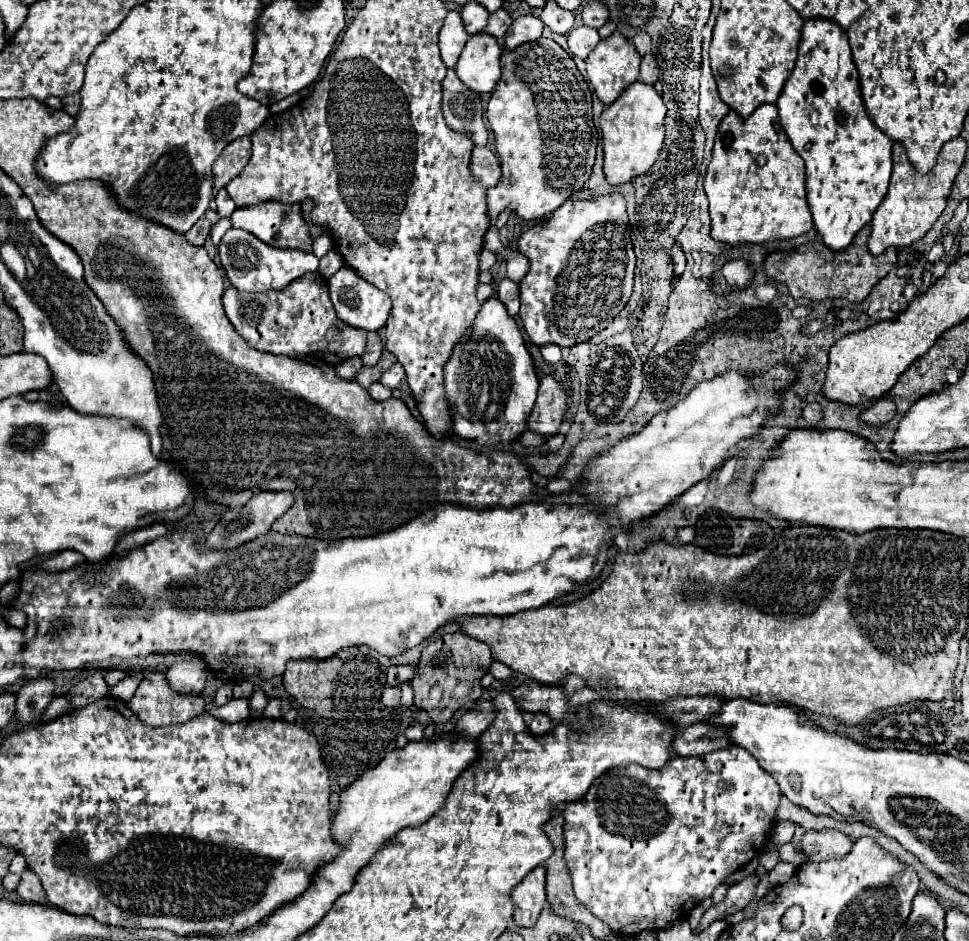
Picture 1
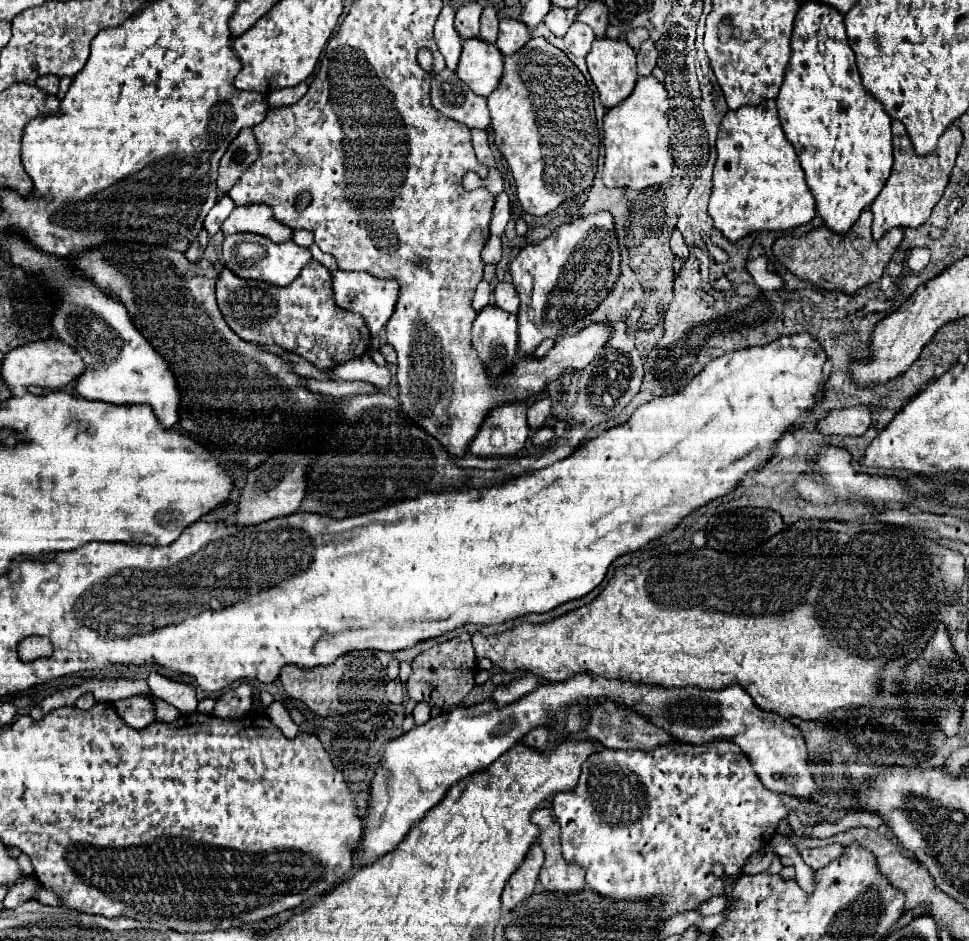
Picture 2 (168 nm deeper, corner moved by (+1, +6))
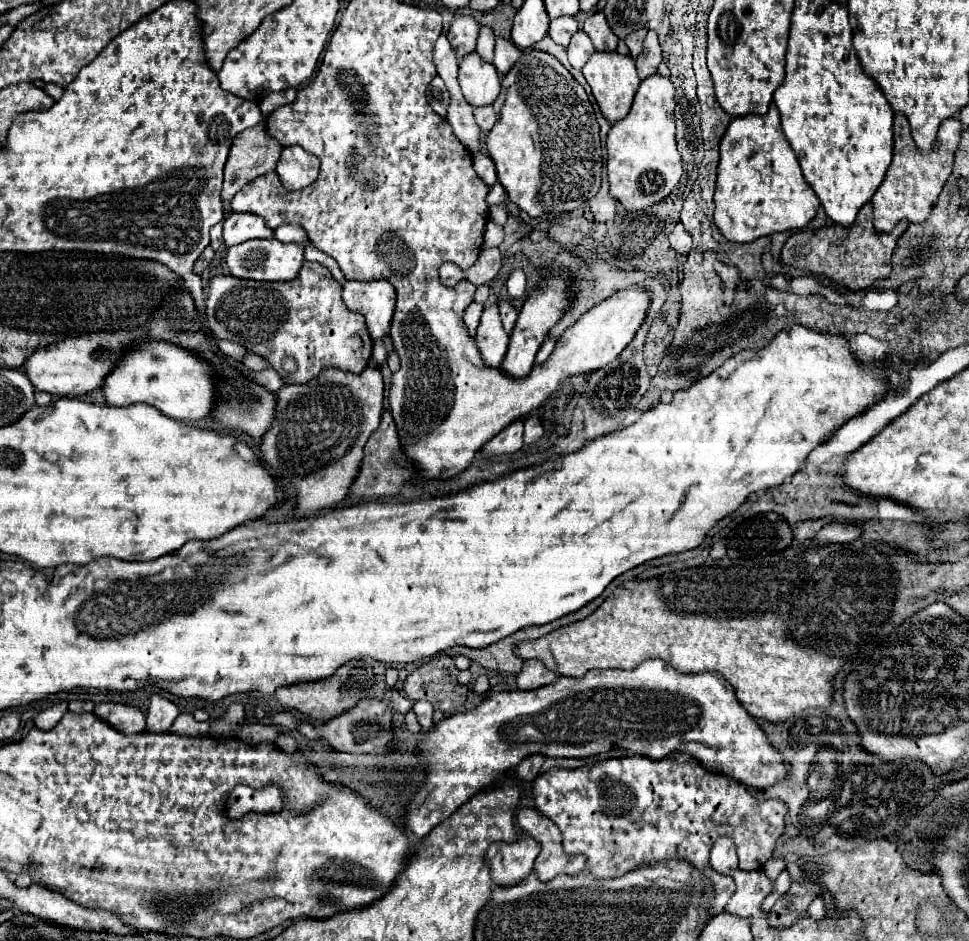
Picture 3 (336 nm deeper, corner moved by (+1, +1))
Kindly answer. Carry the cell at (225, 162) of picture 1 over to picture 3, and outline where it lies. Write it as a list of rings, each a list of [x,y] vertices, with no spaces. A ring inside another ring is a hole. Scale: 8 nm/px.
[[[262,120],[260,124],[248,128],[244,132],[240,132],[234,138],[230,154],[228,154],[226,168],[224,168],[224,190],[222,190],[222,200],[224,202],[230,202],[234,198],[234,194],[240,192],[254,178],[276,170],[276,164],[278,164],[278,158],[280,158],[280,152],[282,152],[282,144],[278,140],[274,140],[272,136],[268,136],[264,122],[266,120]]]

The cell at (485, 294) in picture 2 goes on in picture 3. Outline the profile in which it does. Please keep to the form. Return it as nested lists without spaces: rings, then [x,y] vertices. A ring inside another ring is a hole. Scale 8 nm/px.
[[[472,302],[466,310],[464,310],[464,326],[466,326],[466,330],[468,330],[468,334],[474,338],[474,334],[476,334],[476,328],[478,328],[478,324],[480,324],[480,314],[482,314],[482,310],[484,310],[484,306],[482,304],[476,304],[476,302]]]

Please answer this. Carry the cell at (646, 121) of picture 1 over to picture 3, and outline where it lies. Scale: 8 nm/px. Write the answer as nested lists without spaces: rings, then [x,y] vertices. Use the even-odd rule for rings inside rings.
[[[652,74],[646,80],[642,80],[630,114],[616,122],[608,132],[608,182],[610,182],[610,196],[616,198],[624,210],[628,212],[642,212],[648,206],[664,200],[672,190],[675,190],[682,176],[682,158],[676,148],[676,120],[674,120],[674,108],[676,108],[676,96],[674,86],[670,78],[664,78],[660,74]]]

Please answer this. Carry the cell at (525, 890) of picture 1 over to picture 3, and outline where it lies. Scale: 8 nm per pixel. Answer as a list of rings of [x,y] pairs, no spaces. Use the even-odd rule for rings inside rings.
[[[522,834],[514,842],[494,842],[484,860],[488,862],[494,884],[510,886],[532,872],[536,856],[538,842],[532,836]]]

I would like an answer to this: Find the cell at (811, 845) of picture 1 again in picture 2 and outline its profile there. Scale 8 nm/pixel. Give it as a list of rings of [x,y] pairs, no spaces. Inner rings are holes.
[[[832,843],[832,845],[824,845],[824,847],[816,847],[816,849],[802,849],[800,855],[806,861],[806,865],[810,865],[812,869],[820,869],[824,865],[828,865],[830,861],[838,859],[844,853],[844,847]]]

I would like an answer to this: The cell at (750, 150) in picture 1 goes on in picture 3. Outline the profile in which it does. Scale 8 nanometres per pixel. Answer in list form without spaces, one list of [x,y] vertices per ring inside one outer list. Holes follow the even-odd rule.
[[[776,104],[768,114],[738,116],[720,142],[718,182],[714,194],[716,228],[730,242],[754,242],[774,232],[806,226],[820,208],[820,200],[802,176],[798,158],[784,138]]]

